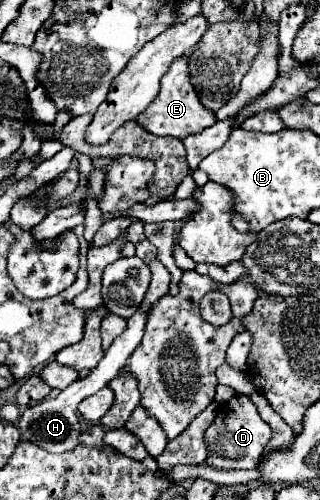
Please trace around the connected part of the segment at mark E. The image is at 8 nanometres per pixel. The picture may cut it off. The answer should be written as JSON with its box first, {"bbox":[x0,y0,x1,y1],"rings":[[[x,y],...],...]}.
{"bbox":[136,56,216,138],"rings":[[[180,56],[172,62],[170,70],[162,76],[162,88],[160,94],[154,98],[154,102],[136,118],[136,122],[148,130],[150,134],[156,136],[174,136],[174,138],[184,138],[186,134],[192,132],[200,132],[206,126],[212,126],[212,122],[216,122],[214,112],[210,112],[208,108],[204,108],[198,100],[198,94],[190,82],[190,70],[188,70],[188,56]]]}

